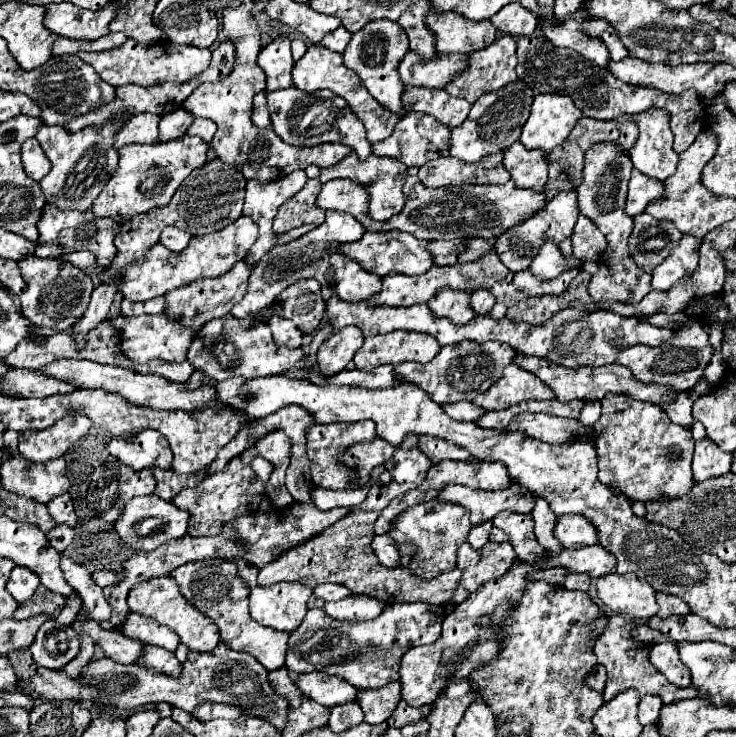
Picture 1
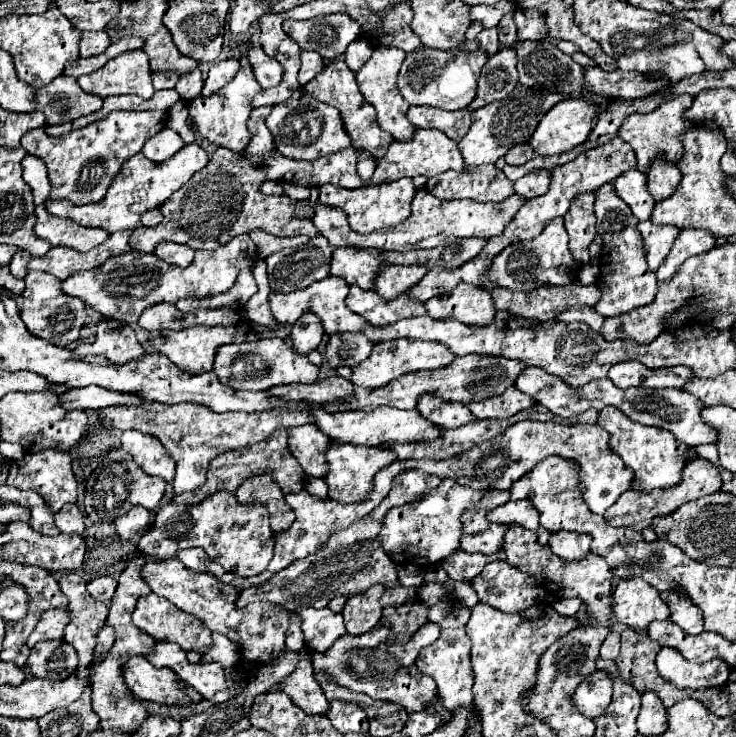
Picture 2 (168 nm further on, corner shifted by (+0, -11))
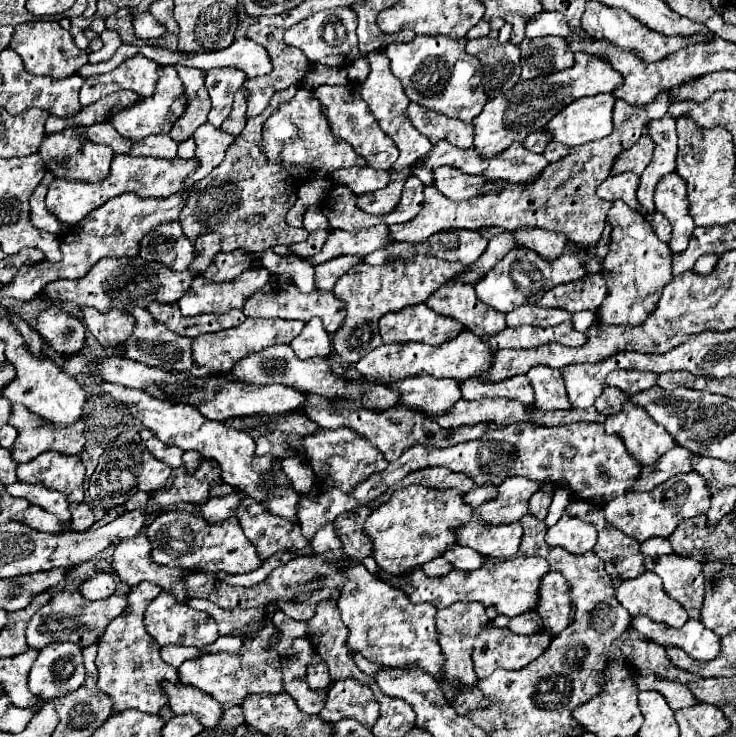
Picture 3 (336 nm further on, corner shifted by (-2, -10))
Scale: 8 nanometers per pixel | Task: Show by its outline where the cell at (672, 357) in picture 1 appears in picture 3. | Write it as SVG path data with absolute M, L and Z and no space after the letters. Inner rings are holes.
M614 370L606 378L606 386L616 386L626 394L636 394L656 386L658 374L648 374L640 370Z

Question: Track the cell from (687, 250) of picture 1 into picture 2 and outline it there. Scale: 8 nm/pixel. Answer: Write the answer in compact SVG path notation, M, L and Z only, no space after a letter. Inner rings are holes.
M682 229L676 237L676 243L670 251L670 255L664 259L662 267L656 271L658 283L670 279L674 271L692 255L700 255L704 251L710 251L710 247L716 245L716 237L710 231L698 231L698 229Z

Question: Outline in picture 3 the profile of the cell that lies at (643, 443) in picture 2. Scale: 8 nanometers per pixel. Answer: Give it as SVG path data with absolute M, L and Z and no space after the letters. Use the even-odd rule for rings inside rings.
M626 402L618 414L606 418L604 428L608 434L618 434L628 452L640 462L640 466L656 466L660 456L676 446L672 434L656 424L642 406Z

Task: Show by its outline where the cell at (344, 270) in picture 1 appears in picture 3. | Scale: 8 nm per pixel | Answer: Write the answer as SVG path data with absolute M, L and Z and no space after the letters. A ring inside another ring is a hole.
M422 302L416 306L406 306L400 312L384 314L378 328L384 342L424 342L438 346L456 338L464 324L428 310L428 306Z

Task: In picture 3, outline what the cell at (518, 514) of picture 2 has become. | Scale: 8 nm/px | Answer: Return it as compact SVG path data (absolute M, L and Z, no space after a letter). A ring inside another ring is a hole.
M536 492L530 502L528 502L528 512L532 516L536 516L538 520L544 520L546 518L546 512L548 512L548 506L550 506L550 500L552 496L550 494L542 494L542 492Z

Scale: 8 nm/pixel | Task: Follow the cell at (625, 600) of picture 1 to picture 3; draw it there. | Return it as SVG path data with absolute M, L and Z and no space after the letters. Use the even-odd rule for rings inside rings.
M644 572L642 576L624 580L616 590L616 598L632 618L648 616L654 622L664 622L676 628L684 626L688 620L684 608L666 596L660 578L654 572Z

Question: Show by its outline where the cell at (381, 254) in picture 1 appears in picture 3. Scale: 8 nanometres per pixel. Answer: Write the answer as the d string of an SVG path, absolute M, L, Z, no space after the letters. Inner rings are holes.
M340 256L340 258L332 258L328 262L322 262L320 266L316 266L316 288L332 290L336 280L360 262L362 262L362 258L352 258L352 256Z

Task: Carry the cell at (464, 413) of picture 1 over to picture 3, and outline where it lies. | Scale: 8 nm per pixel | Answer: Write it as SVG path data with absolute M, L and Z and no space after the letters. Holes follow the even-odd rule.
M418 374L400 382L392 382L390 388L402 392L402 404L414 406L426 414L448 414L448 410L452 410L452 406L462 398L456 380L432 378L428 374Z

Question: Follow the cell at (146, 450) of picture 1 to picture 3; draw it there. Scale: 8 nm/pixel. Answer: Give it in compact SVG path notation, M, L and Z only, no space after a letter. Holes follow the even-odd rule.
M142 430L140 432L140 438L142 442L146 444L148 452L154 454L154 458L158 458L160 462L164 462L166 466L170 466L172 470L176 470L180 464L182 464L182 450L176 448L176 446L168 446L164 442L160 442L150 430Z

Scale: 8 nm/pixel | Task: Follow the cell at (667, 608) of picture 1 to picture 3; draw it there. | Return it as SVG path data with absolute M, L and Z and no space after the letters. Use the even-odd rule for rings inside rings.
M678 554L646 558L644 566L656 572L664 582L664 592L680 602L690 618L700 620L700 608L704 600L704 576L702 562L692 558L680 558Z

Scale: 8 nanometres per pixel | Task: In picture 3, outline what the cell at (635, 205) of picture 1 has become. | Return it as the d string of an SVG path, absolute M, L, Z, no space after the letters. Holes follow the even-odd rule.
M624 172L618 176L606 178L598 186L598 196L604 200L624 200L628 206L636 208L636 186L638 186L638 176L632 172Z

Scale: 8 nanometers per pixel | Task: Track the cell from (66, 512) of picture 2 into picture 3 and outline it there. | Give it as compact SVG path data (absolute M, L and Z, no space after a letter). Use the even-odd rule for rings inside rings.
M70 504L70 514L72 514L72 530L84 532L94 524L94 514L88 508L88 504Z

